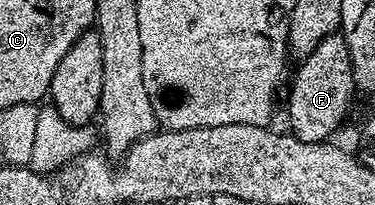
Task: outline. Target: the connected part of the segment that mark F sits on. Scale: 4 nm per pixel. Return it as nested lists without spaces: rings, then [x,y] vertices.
[[[342,33],[325,36],[325,40],[321,40],[321,44],[317,44],[317,48],[313,48],[313,52],[309,52],[298,65],[291,82],[291,95],[287,98],[290,133],[302,142],[328,141],[331,133],[342,124],[351,106],[351,93],[357,90],[349,44],[345,44]]]

